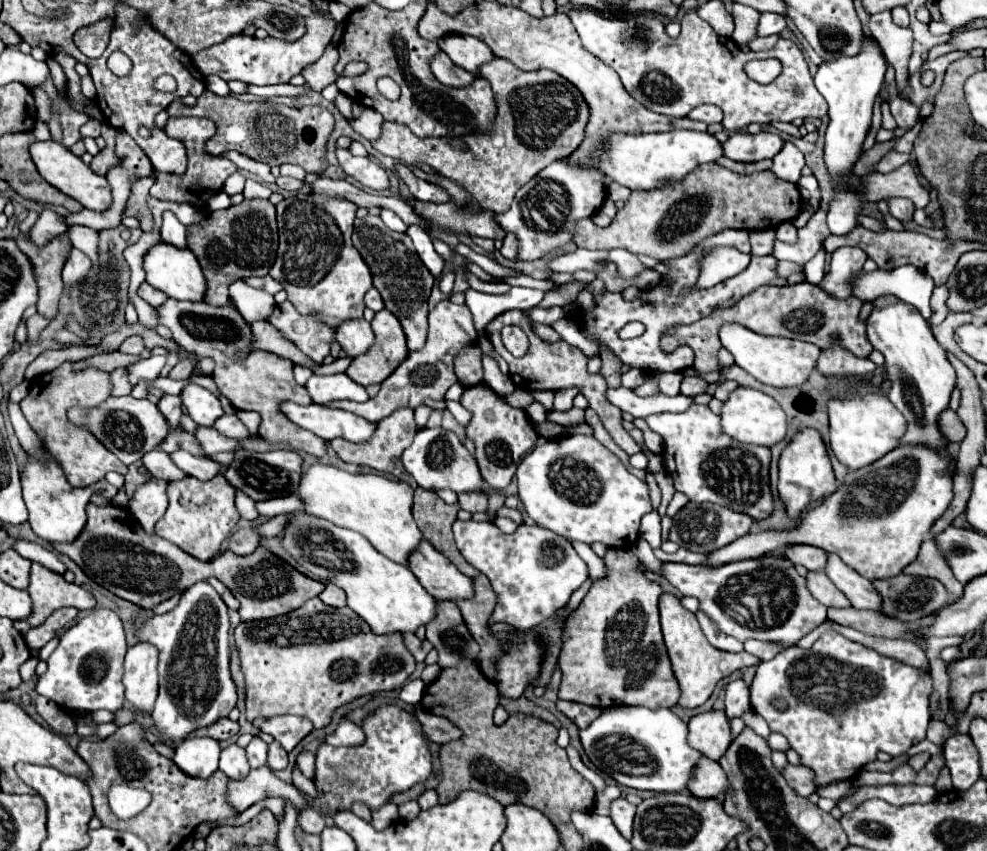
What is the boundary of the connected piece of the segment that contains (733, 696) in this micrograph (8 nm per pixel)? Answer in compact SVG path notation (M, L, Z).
M736 679L728 683L726 687L726 715L728 719L742 717L746 711L750 711L750 687L744 679Z

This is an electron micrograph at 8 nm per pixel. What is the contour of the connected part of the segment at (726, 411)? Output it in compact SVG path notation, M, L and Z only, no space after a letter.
M738 387L722 407L722 431L746 445L772 447L786 437L786 415L782 407L762 391Z

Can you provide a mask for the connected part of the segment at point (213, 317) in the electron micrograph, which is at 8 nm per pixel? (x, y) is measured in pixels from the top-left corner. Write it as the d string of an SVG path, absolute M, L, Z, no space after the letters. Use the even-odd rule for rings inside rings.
M168 299L160 309L162 325L166 325L172 331L172 337L176 343L180 343L186 351L192 351L200 357L212 357L216 361L214 367L214 381L220 389L220 393L230 399L230 403L236 409L244 411L256 411L262 417L258 435L268 441L270 445L288 445L298 451L312 453L316 457L326 455L328 443L324 439L318 439L318 435L298 427L286 415L282 415L278 403L294 401L298 405L310 405L312 399L308 391L294 381L292 367L294 363L288 359L282 359L270 351L254 349L254 335L250 323L240 315L234 301L222 307L214 307L210 303L188 303L188 301L176 301ZM248 351L246 357L240 357L240 353Z

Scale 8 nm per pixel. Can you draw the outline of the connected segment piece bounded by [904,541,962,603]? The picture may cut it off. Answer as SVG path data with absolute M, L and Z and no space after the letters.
M924 541L918 553L918 559L914 559L914 563L910 563L910 567L904 567L904 573L908 575L928 575L932 579L938 579L944 583L944 587L950 591L950 601L958 599L962 595L962 583L958 583L950 571L950 567L946 565L944 557L938 553L936 545L932 541Z

